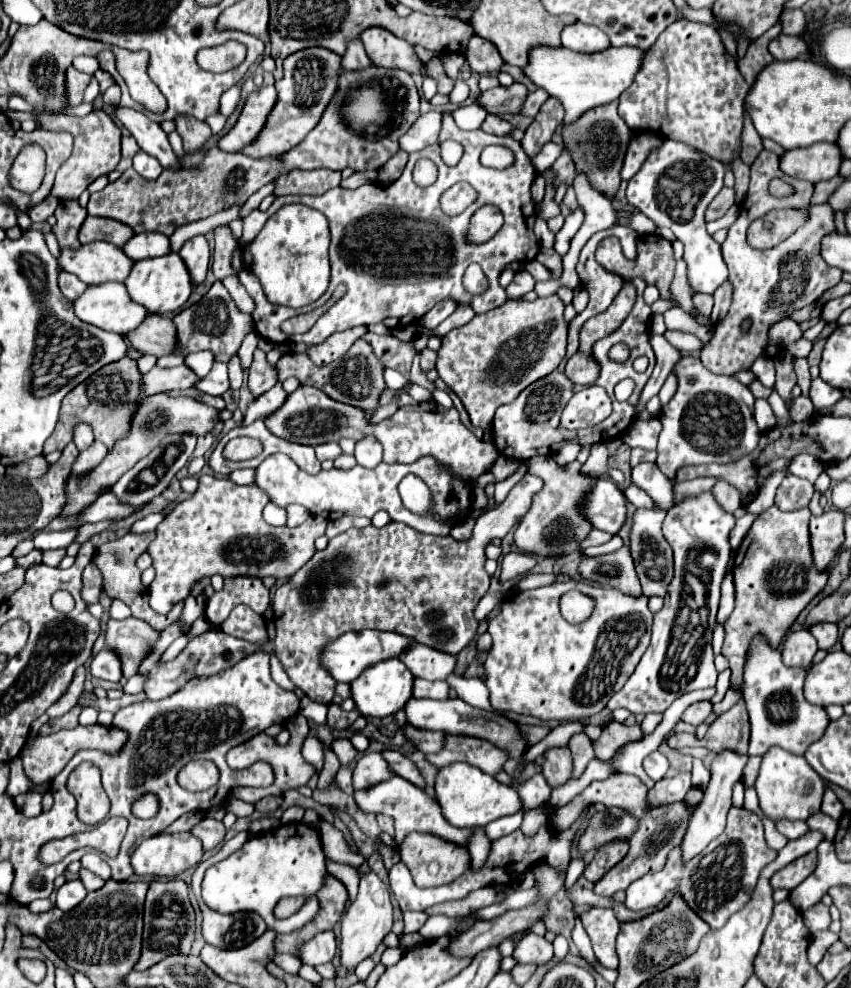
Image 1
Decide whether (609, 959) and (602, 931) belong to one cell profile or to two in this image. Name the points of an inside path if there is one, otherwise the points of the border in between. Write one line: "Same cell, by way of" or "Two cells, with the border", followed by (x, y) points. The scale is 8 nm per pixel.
Same cell, by way of (603, 946)

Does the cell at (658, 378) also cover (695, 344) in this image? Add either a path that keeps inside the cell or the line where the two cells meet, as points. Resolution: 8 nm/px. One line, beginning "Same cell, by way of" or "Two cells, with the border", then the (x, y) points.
Two cells, with the border (664, 334), (665, 338), (667, 338), (667, 341), (669, 341), (669, 343), (671, 343), (671, 345), (674, 345), (677, 349), (680, 349), (682, 352)

